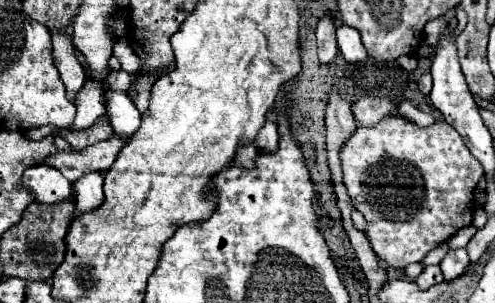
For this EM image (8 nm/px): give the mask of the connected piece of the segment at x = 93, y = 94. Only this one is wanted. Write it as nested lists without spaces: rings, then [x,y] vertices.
[[[88,80],[78,98],[76,98],[76,118],[74,118],[74,124],[66,130],[84,130],[84,128],[90,128],[98,116],[104,114],[104,88],[102,88],[102,82],[98,80]]]

